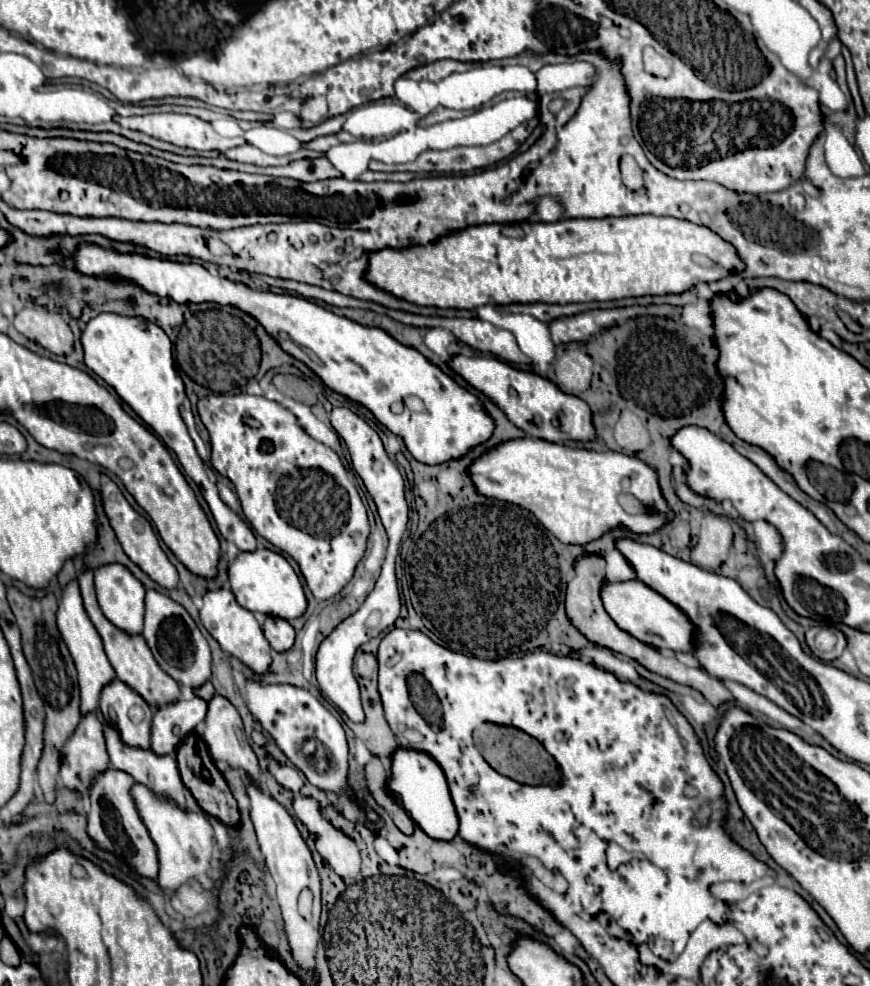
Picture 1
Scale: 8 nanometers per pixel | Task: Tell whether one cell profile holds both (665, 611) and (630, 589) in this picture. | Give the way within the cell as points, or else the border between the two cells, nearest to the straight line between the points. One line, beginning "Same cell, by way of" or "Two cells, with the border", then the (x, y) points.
Same cell, by way of (648, 595)

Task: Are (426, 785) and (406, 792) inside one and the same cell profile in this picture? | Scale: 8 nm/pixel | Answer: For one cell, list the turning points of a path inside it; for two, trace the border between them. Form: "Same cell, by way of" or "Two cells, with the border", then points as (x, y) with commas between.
Same cell, by way of (416, 787)

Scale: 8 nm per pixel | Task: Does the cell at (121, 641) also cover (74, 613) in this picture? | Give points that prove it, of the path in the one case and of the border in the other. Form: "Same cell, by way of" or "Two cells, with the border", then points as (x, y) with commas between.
Two cells, with the border (78, 579), (86, 613), (101, 637), (102, 645), (116, 677)

